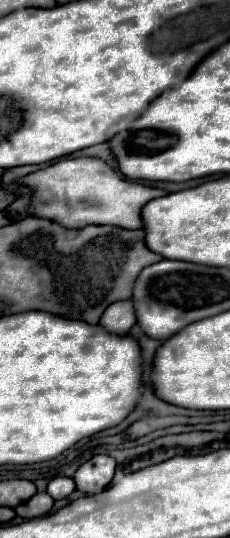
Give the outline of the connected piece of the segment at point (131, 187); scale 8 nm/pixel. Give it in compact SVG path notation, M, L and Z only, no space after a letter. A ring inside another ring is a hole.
M69 158L57 164L51 164L43 170L37 170L21 180L29 188L35 190L35 216L45 216L49 220L57 220L67 228L81 228L85 224L113 224L123 228L143 228L141 210L149 200L165 196L167 190L143 186L135 180L129 180L117 174L107 162L101 158Z

